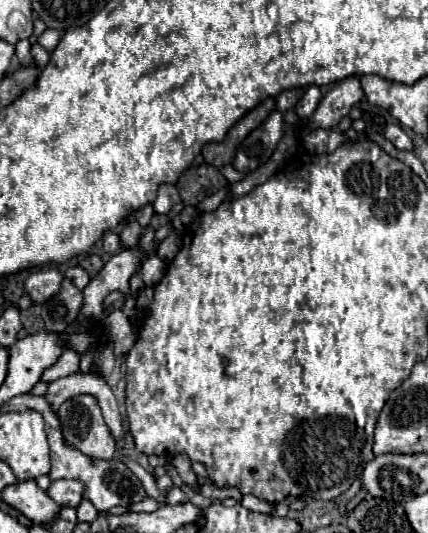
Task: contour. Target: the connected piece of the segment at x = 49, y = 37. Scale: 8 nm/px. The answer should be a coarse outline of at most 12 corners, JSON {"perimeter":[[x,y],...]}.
{"perimeter":[[48,28],[38,37],[38,43],[51,53],[62,32]]}

